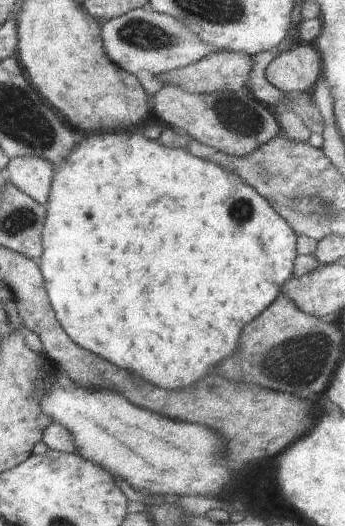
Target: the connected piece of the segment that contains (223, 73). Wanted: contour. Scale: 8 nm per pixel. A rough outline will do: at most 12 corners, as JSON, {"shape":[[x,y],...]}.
{"shape":[[219,51],[157,75],[200,95],[243,91],[253,66],[245,52]]}

